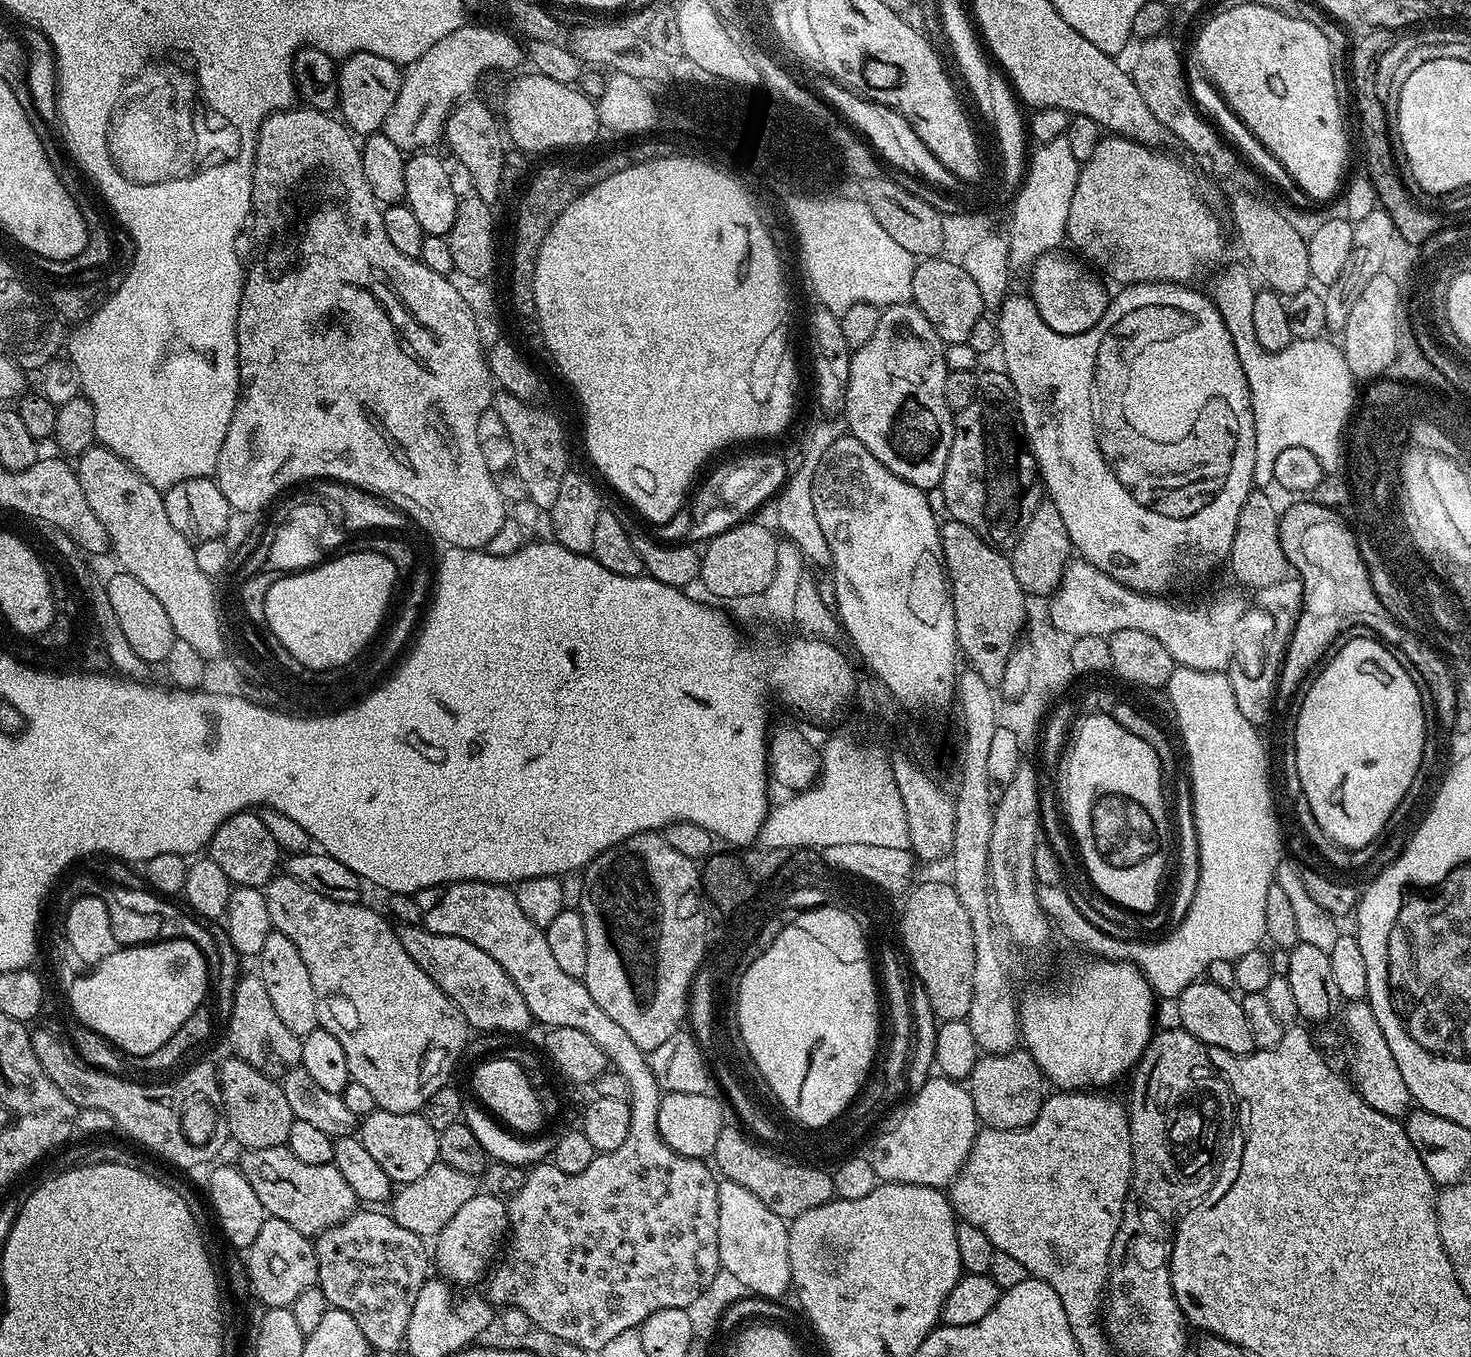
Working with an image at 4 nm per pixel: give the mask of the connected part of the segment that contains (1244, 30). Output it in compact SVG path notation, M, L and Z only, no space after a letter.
M1242 5L1233 8L1220 10L1213 20L1208 20L1204 24L1204 29L1200 32L1200 37L1196 40L1196 56L1200 59L1203 75L1211 80L1214 87L1224 96L1224 100L1232 108L1233 114L1237 116L1262 142L1266 148L1289 171L1294 182L1308 196L1309 201L1328 200L1332 195L1337 195L1341 191L1336 184L1336 176L1340 176L1340 164L1344 164L1344 132L1340 132L1340 112L1336 112L1336 102L1340 99L1341 93L1336 90L1336 72L1332 59L1332 47L1327 34L1318 26L1310 22L1301 20L1299 16L1287 16L1270 6Z

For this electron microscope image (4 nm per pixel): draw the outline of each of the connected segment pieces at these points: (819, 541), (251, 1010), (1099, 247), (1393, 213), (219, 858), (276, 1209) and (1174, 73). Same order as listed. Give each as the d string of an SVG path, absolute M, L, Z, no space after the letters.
M820 418L816 425L804 436L804 445L800 448L800 469L794 471L784 481L783 487L775 497L776 522L785 539L796 543L804 558L812 565L829 567L832 562L830 546L822 532L814 511L814 474L818 470L818 462L822 462L822 454L834 446L834 442L842 435L842 424L836 418Z
M259 974L241 975L237 979L236 989L234 990L234 1010L226 1022L226 1028L228 1028L228 1040L232 1043L233 1050L236 1051L233 1053L239 1059L245 1060L250 1066L262 1070L268 1076L273 1078L283 1077L288 1069L295 1068L300 1064L300 1055L302 1054L301 1037L295 1036L283 1024L282 1018L278 1018L278 1014L274 1011L274 1002L270 1002L270 994L266 991L266 986Z
M1108 134L1101 138L1097 148L1094 150L1094 154L1090 154L1090 158L1080 165L1080 177L1070 203L1066 240L1069 245L1072 243L1081 252L1076 251L1093 269L1101 268L1110 279L1117 280L1117 285L1120 286L1158 284L1161 282L1165 284L1182 284L1191 281L1191 276L1203 264L1212 264L1215 260L1220 260L1224 256L1224 228L1220 225L1219 218L1204 205L1203 198L1196 193L1196 188L1192 185L1192 176L1188 173L1187 166L1179 164L1174 157L1167 156L1164 150L1157 150L1155 147L1145 146L1143 143L1127 140L1124 136L1115 134Z
M1350 76L1350 82L1353 87L1356 87L1356 98L1360 102L1360 108L1363 108L1364 136L1367 136L1368 160L1371 165L1372 180L1375 181L1374 190L1379 207L1390 216L1390 221L1395 228L1395 235L1401 241L1404 239L1406 243L1413 244L1413 246L1422 245L1435 232L1440 231L1441 217L1425 208L1423 204L1418 203L1403 184L1403 178L1400 177L1399 170L1396 168L1394 154L1390 146L1386 114L1375 89L1375 76Z
M253 811L239 812L232 815L215 831L208 847L211 860L225 871L229 881L237 887L265 887L275 876L280 866L282 855L278 840L269 826Z
M287 1146L278 1148L250 1148L239 1153L238 1166L246 1174L258 1202L273 1220L290 1222L294 1230L315 1238L335 1224L342 1224L358 1208L356 1191L338 1174L333 1163L326 1166L306 1166Z
M1165 34L1139 41L1136 61L1130 67L1132 81L1138 86L1138 94L1142 94L1142 102L1150 106L1150 114L1154 114L1154 118L1166 126L1173 141L1185 144L1194 155L1201 156L1218 175L1232 176L1239 170L1240 164L1242 166L1241 157L1225 143L1220 132L1200 115L1192 103L1184 64L1171 38L1171 35Z

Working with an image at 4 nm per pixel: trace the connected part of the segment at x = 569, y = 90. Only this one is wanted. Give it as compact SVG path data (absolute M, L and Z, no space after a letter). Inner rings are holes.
M535 70L529 71L529 76L520 76L512 85L508 88L508 97L504 100L504 116L502 112L502 124L506 129L506 136L509 141L512 140L517 149L525 154L533 154L532 152L548 152L551 148L584 148L587 144L592 144L596 140L596 135L602 132L600 127L600 119L596 113L596 105L590 99L586 98L583 92L580 91L579 87L573 86L571 84L563 84L562 82L554 82L554 78L546 78L542 73Z

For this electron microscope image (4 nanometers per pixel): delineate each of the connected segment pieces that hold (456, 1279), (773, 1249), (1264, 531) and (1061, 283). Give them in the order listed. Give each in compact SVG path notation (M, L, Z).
M477 1191L476 1196L465 1202L462 1210L458 1210L458 1214L454 1214L454 1218L450 1218L439 1236L435 1237L434 1264L440 1267L439 1275L456 1286L472 1284L480 1279L483 1281L497 1259L498 1249L505 1243L507 1232L507 1203L494 1198L489 1192Z
M721 1179L718 1183L718 1254L721 1269L725 1273L728 1271L742 1287L749 1288L753 1297L780 1298L784 1291L792 1288L788 1224L755 1194L750 1194L750 1190L738 1186L738 1182L726 1179Z
M1254 490L1242 502L1242 510L1238 514L1238 522L1234 530L1234 542L1226 561L1232 567L1236 580L1251 590L1259 590L1266 586L1274 586L1274 582L1289 579L1290 565L1282 550L1280 541L1280 518L1263 490Z
M1062 250L1046 252L1035 263L1030 274L1034 280L1028 289L1033 307L1039 310L1045 327L1063 336L1084 333L1097 324L1108 308L1110 299L1103 284L1077 257L1070 257Z

